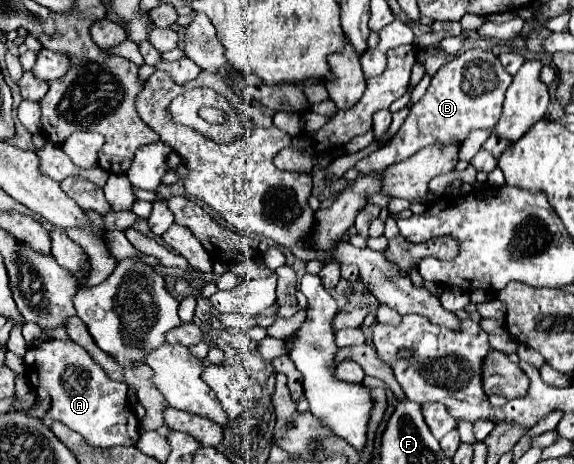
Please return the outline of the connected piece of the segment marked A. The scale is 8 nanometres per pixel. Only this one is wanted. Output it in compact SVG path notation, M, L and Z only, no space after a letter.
M48 340L32 352L26 352L24 364L28 368L28 378L36 390L36 406L28 412L42 420L44 426L52 426L54 420L66 424L68 428L80 432L84 440L94 448L112 446L134 446L140 438L140 422L136 414L128 408L124 382L116 382L106 376L106 372L90 358L90 354L74 344L62 340Z

